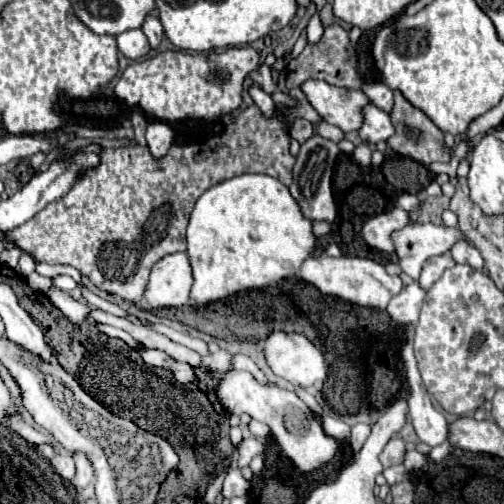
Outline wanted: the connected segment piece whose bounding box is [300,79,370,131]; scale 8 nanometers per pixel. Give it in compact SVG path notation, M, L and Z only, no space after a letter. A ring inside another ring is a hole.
M318 79L304 81L300 89L304 91L308 103L330 125L336 125L342 131L354 131L362 125L360 111L366 103L370 103L362 91L336 87Z

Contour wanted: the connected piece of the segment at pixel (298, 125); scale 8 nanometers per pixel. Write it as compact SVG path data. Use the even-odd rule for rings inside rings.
M296 119L292 123L292 129L290 129L290 137L296 139L298 143L304 143L306 139L310 139L314 135L314 125L306 119Z

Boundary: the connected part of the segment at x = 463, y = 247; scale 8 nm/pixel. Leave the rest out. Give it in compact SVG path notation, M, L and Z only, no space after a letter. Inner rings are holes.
M460 239L458 243L454 243L450 253L456 263L466 263L474 269L484 269L484 259L482 259L480 251L474 245L470 245L466 239Z

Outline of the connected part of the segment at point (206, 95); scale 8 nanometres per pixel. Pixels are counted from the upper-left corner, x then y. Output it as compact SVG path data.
M234 47L210 53L180 53L166 51L152 59L136 61L126 67L116 83L116 97L160 121L180 119L216 119L222 113L232 113L242 103L242 81L258 67L258 53L252 47Z

